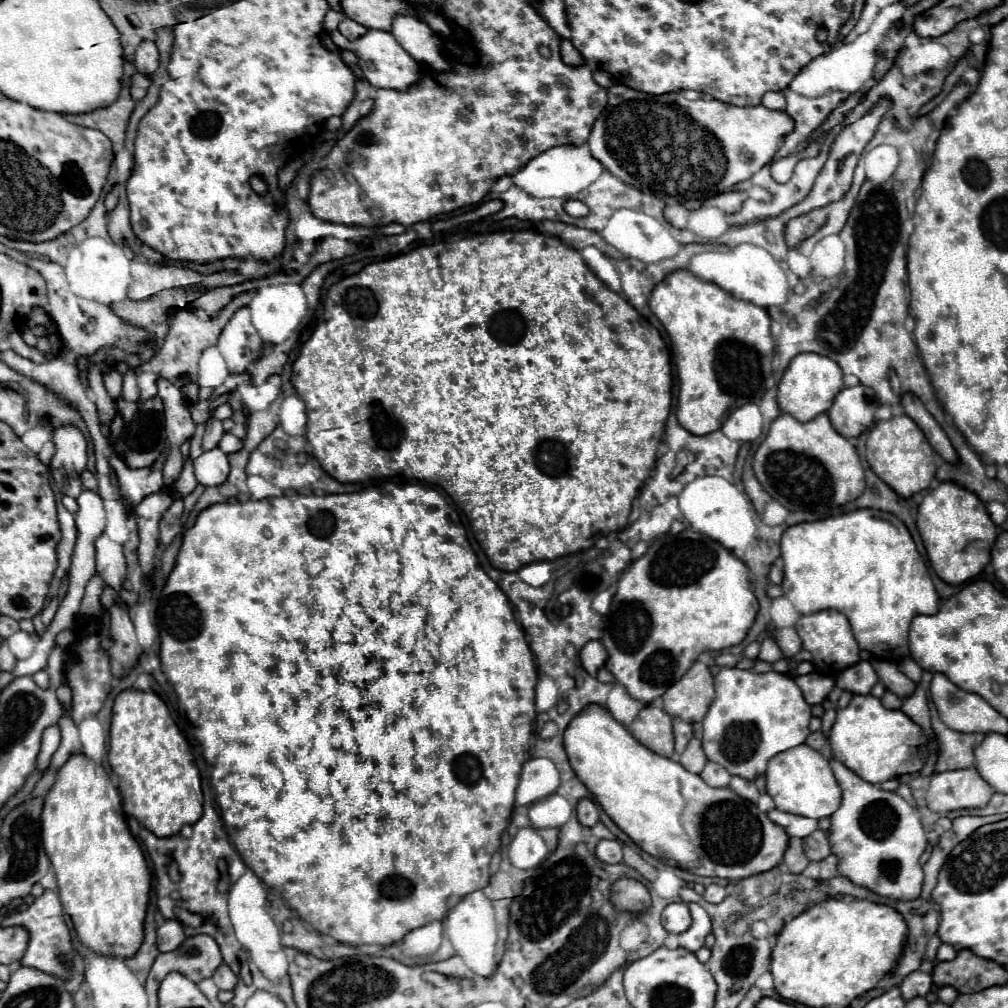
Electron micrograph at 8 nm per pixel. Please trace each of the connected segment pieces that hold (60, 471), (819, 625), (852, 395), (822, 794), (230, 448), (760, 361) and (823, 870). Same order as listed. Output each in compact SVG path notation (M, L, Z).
M66 424L54 430L52 440L56 444L56 454L50 462L52 478L62 494L76 498L82 492L78 474L86 468L86 438L76 426Z
M822 610L822 612L808 614L808 616L800 616L796 630L798 630L798 636L802 638L804 648L812 652L812 656L814 656L812 662L818 666L818 672L832 674L832 670L836 668L836 674L840 674L844 668L848 668L860 660L860 656L858 656L860 648L856 644L848 618L838 610Z
M868 386L842 388L828 410L832 426L846 438L860 436L874 422L874 412L878 408L878 398Z
M800 744L770 758L766 770L766 792L772 796L778 810L814 820L832 816L838 810L842 798L842 790L832 774L828 758L808 744Z
M224 434L224 438L222 438L220 444L218 444L218 448L220 448L222 452L226 452L226 454L232 454L232 452L240 450L240 446L242 446L242 440L236 438L234 434Z
M674 270L664 278L664 282L656 284L650 296L650 310L664 324L670 342L672 356L678 368L678 406L676 416L678 422L692 434L704 436L722 426L724 414L746 402L754 402L762 394L764 378L772 372L772 356L774 356L774 340L770 334L770 314L766 308L760 308L752 302L738 300L714 282L700 280L690 270Z
M830 854L828 858L824 858L824 860L820 862L820 878L822 878L822 880L834 878L834 876L838 874L838 870L836 870L836 864L838 864L838 858L836 858L834 854Z

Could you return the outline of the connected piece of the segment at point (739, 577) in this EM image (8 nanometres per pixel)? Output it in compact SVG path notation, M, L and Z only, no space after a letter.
M690 528L682 530L676 536L658 536L650 542L646 554L634 560L622 572L616 584L612 608L604 616L602 644L608 652L606 668L612 672L616 682L628 690L634 700L642 704L652 704L654 700L662 698L668 686L672 686L688 672L698 654L706 650L724 650L740 644L748 628L752 626L756 612L758 602L748 584L748 568L730 550L724 550L724 546L720 546L718 542L708 540L706 536Z

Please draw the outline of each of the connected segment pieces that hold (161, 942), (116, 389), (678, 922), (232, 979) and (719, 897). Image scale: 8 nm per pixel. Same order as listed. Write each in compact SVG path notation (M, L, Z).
M166 920L162 926L158 926L156 934L158 934L158 950L160 952L176 950L186 938L184 928L178 920Z
M116 368L106 370L106 374L104 374L104 386L106 386L106 392L110 394L110 398L116 402L120 398L120 392L122 392L122 376L118 374Z
M674 902L668 904L662 912L662 926L666 928L666 932L670 934L682 934L684 930L688 930L692 918L690 918L690 910L684 902Z
M220 964L212 976L212 980L216 982L216 986L220 990L234 990L236 982L238 982L238 976L226 966L226 964Z
M710 884L710 886L706 886L706 892L704 892L704 898L708 900L708 902L722 902L724 898L726 898L726 888L722 888L722 886L718 886L718 884Z

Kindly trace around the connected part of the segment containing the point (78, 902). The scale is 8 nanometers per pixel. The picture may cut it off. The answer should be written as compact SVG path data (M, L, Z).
M72 754L56 770L56 780L44 798L42 844L58 880L62 908L72 918L80 942L92 948L94 954L104 952L120 958L134 956L144 938L150 872L138 842L126 826L126 816L122 814L122 802L116 786L112 784L106 770L86 754Z

